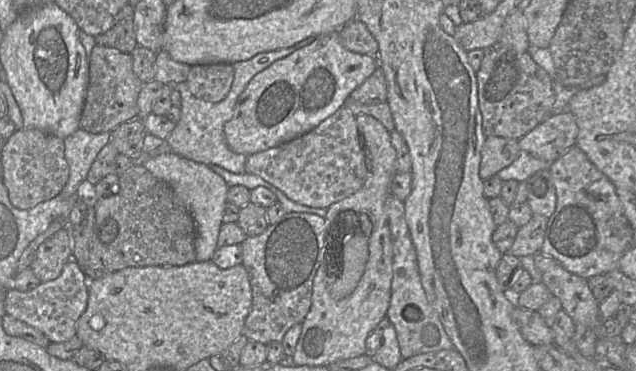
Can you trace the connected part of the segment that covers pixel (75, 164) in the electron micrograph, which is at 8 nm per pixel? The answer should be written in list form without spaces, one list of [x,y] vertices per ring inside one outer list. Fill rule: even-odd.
[[[82,129],[64,139],[64,157],[69,167],[69,178],[59,193],[60,197],[67,198],[83,190],[92,163],[109,140],[110,132],[93,134]]]

